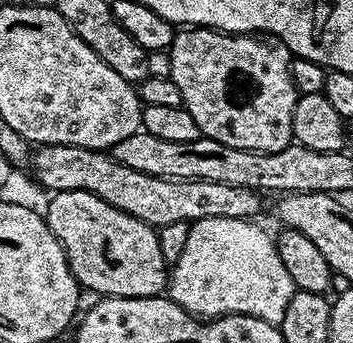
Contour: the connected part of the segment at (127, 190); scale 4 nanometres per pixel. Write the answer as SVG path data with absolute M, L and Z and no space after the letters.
M41 145L35 150L31 165L37 179L48 191L90 191L90 195L98 195L98 199L118 207L118 211L126 211L126 215L153 227L219 217L243 221L259 218L262 197L257 190L206 179L191 181L146 175L142 171L134 171L134 167L118 163L107 152L98 149L77 145Z

